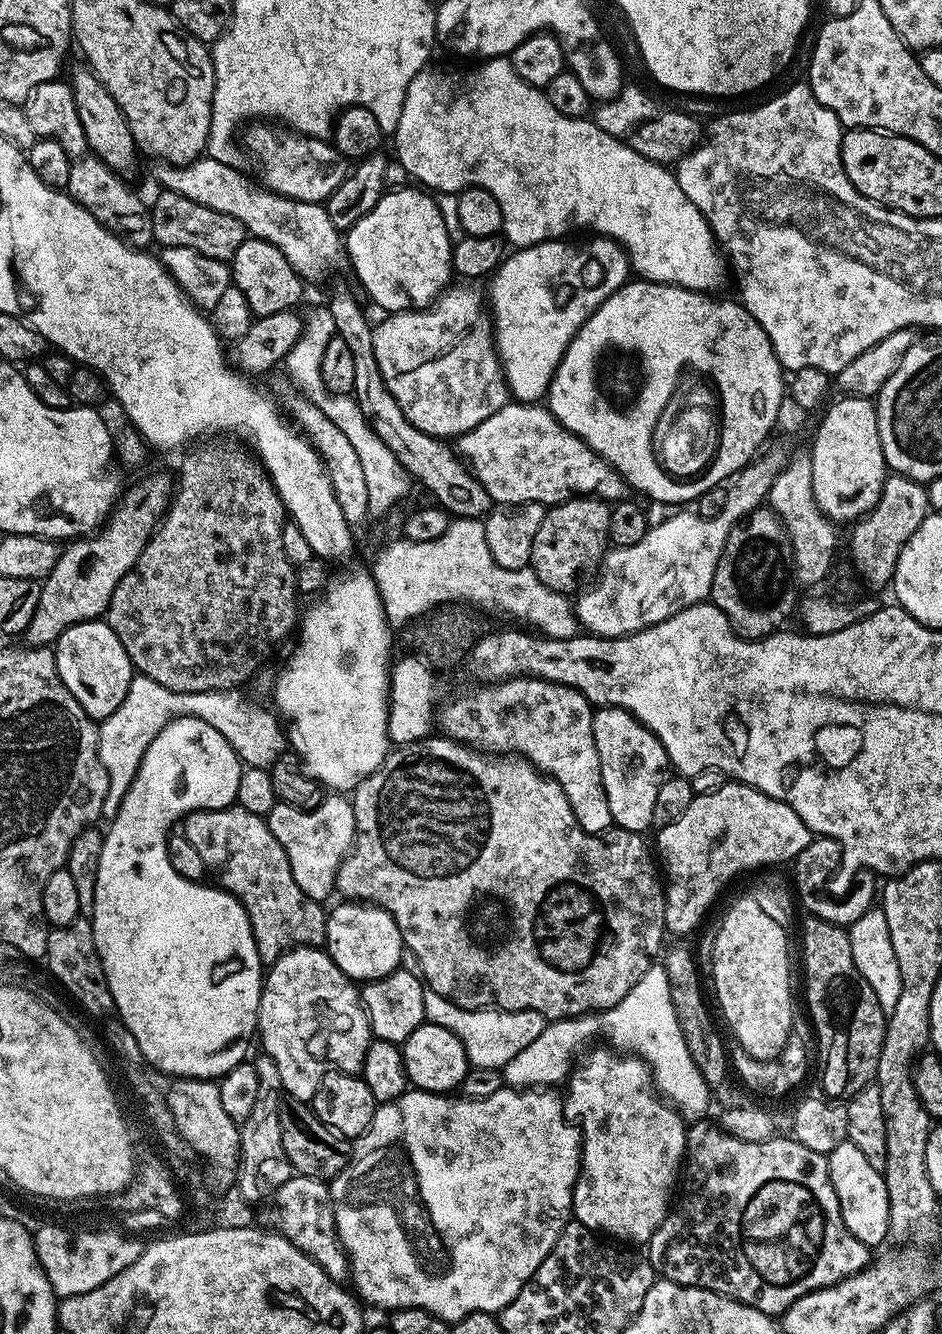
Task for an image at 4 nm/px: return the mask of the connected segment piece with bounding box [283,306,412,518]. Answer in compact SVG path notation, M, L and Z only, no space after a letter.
M327 307L312 308L306 312L306 327L300 341L290 350L284 359L283 367L288 368L288 376L296 383L295 391L318 407L322 414L340 429L349 443L353 445L355 453L362 465L366 481L369 515L371 517L385 517L412 487L411 476L408 471L394 458L390 448L376 434L371 421L362 414L355 397L347 393L329 392L326 382L322 378L322 357L326 354L326 346L330 346L330 338L337 336L334 318L330 318Z

